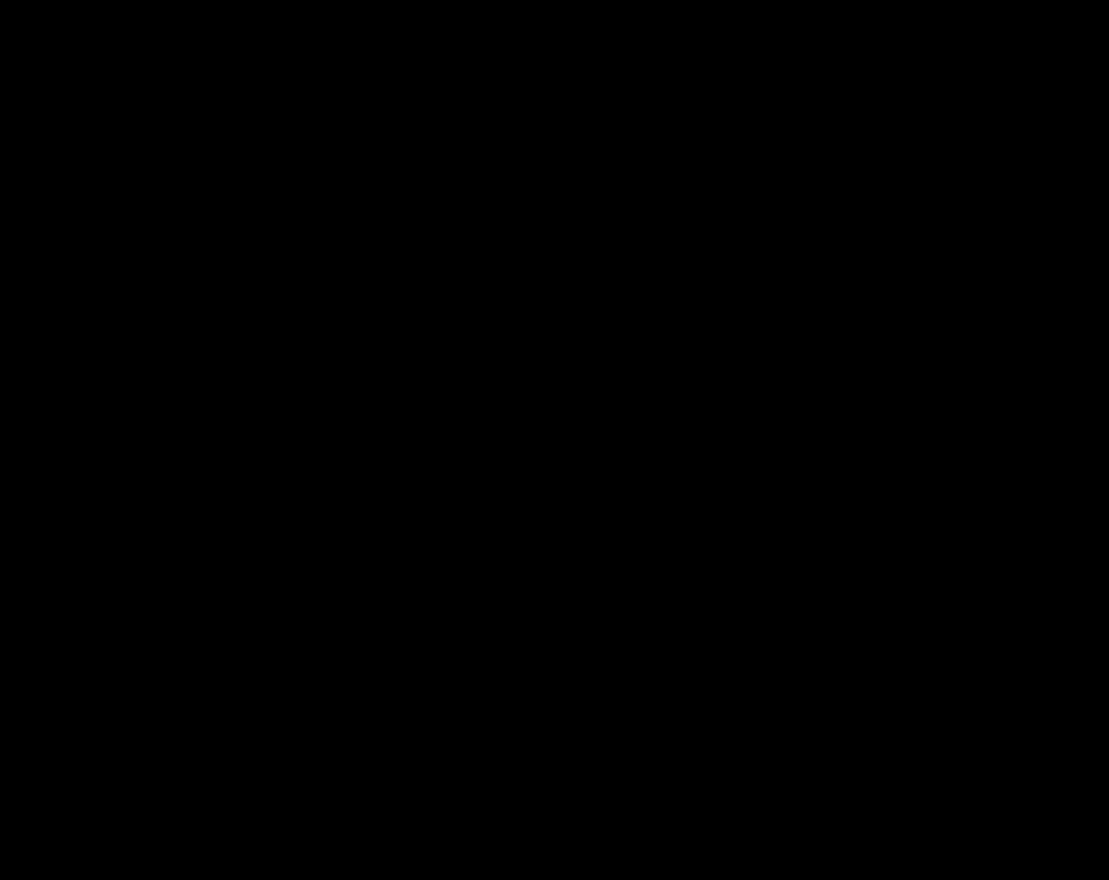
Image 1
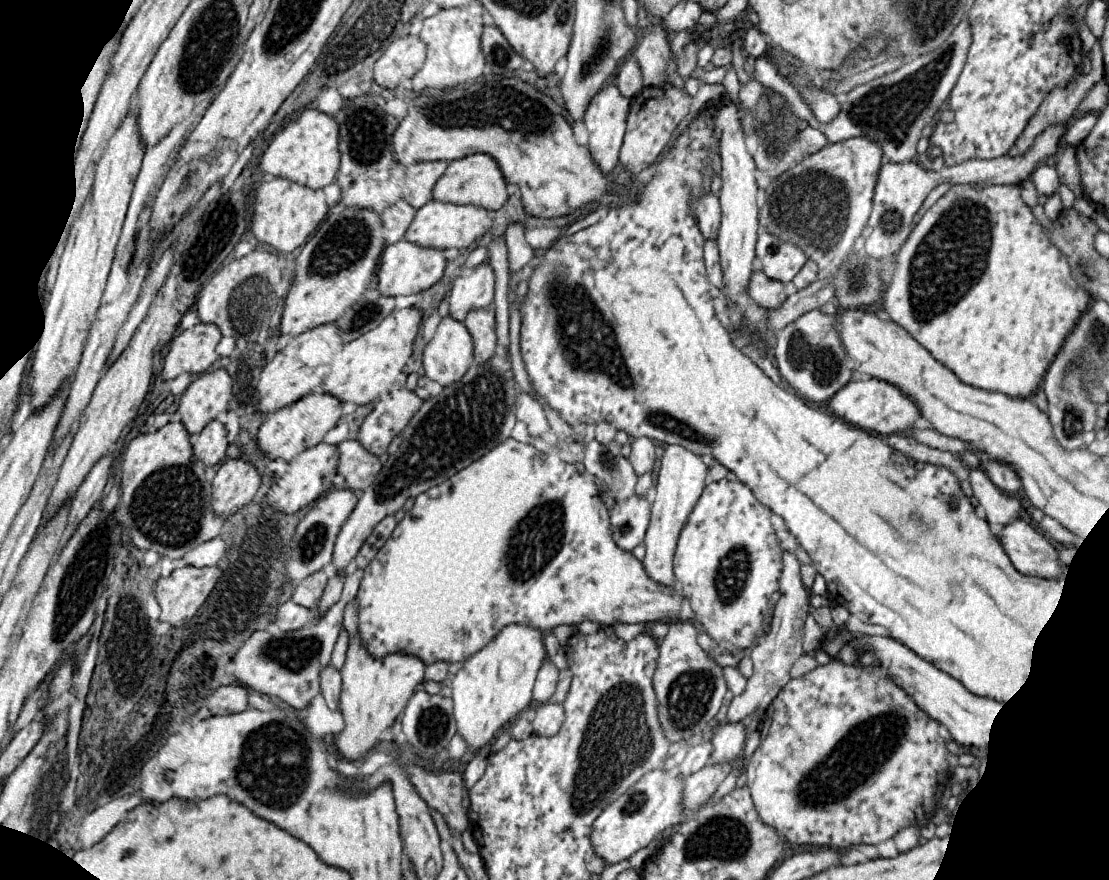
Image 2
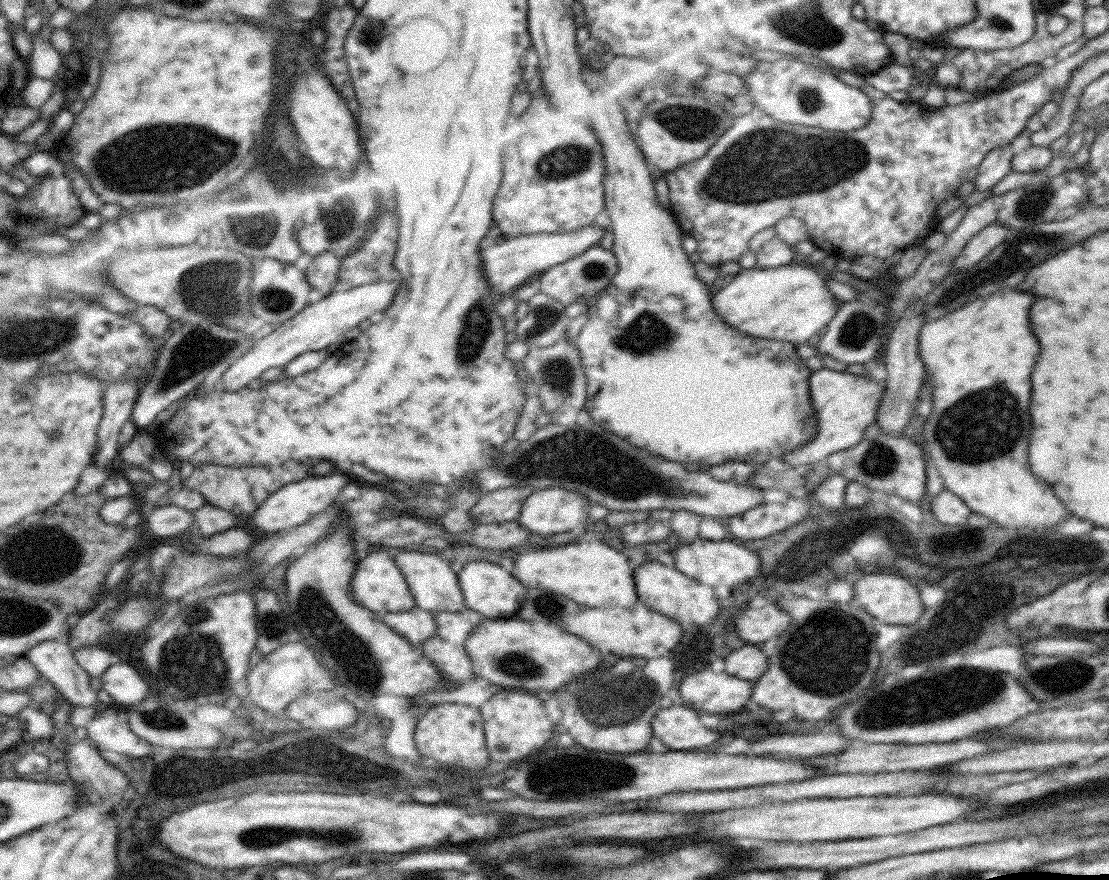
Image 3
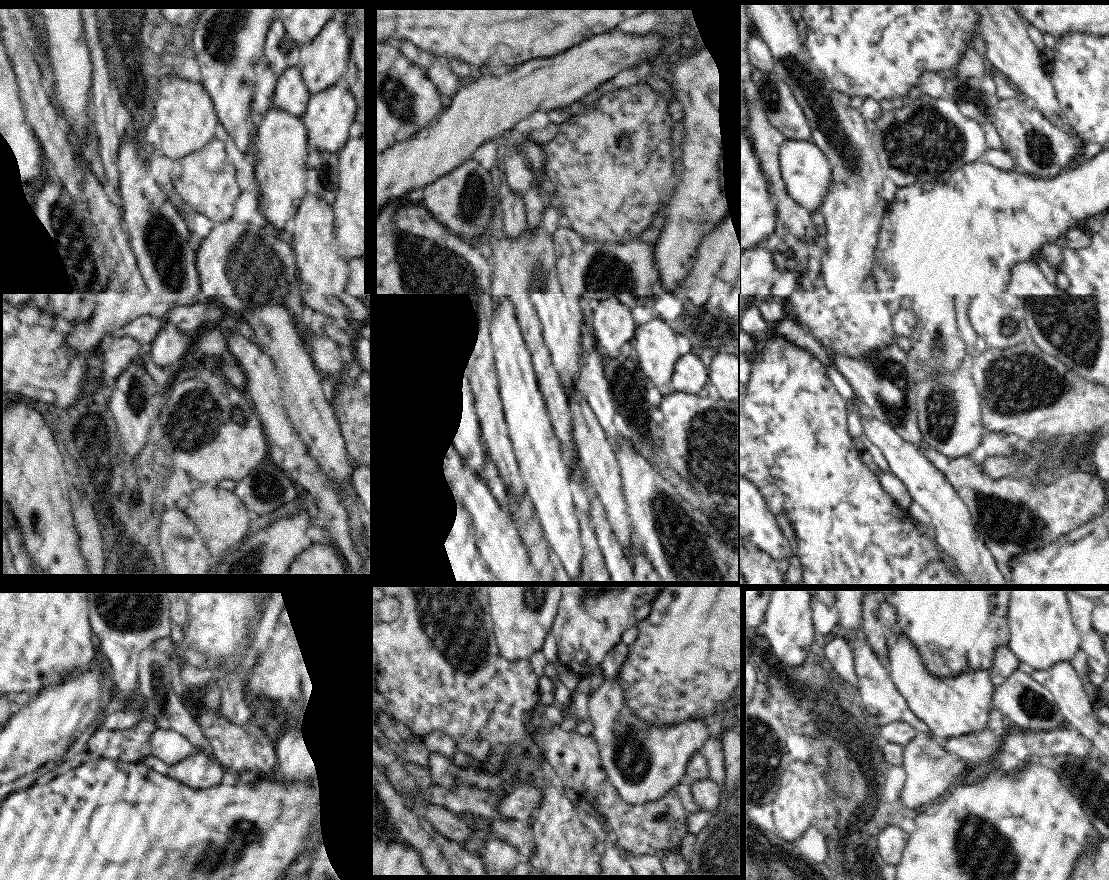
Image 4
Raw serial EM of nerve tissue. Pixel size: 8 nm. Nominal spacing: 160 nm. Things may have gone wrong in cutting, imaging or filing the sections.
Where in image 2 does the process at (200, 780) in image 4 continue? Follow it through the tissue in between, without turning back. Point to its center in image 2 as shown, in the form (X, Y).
(1030, 552)

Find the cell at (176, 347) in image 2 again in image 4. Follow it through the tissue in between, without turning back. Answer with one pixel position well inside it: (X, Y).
(612, 323)

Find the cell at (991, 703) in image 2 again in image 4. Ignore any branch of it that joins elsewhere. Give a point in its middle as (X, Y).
(940, 269)

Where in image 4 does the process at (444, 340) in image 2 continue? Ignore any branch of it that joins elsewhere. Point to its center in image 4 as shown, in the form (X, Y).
(805, 171)

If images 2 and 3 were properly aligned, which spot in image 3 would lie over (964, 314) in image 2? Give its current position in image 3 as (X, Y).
(213, 116)

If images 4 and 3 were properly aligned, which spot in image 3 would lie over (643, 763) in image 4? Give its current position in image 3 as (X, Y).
(987, 13)

